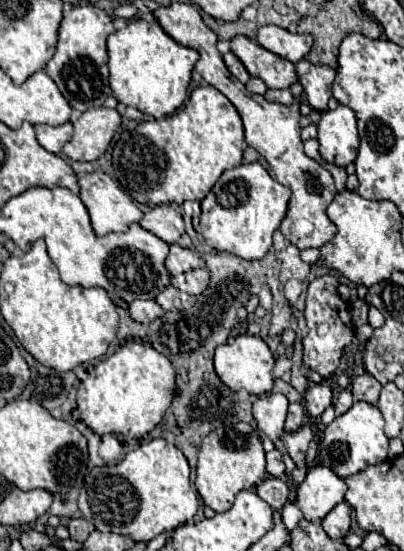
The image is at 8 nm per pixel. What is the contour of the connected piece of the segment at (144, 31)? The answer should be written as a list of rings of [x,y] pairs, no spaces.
[[[137,18],[123,30],[107,38],[109,52],[109,86],[113,96],[125,106],[133,106],[153,118],[173,114],[185,102],[193,66],[199,54],[193,48],[181,46],[153,20]]]

